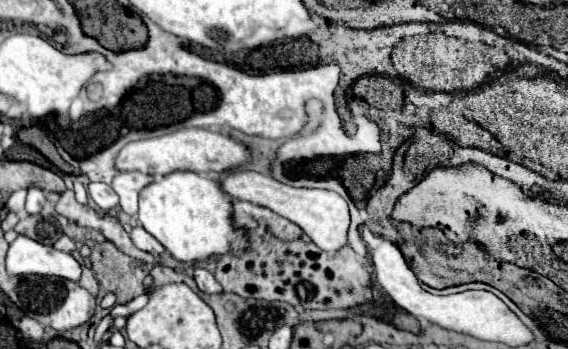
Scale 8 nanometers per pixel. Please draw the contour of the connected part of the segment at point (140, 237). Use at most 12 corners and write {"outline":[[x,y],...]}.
{"outline":[[142,227],[130,239],[140,251],[162,255],[164,247]]}

